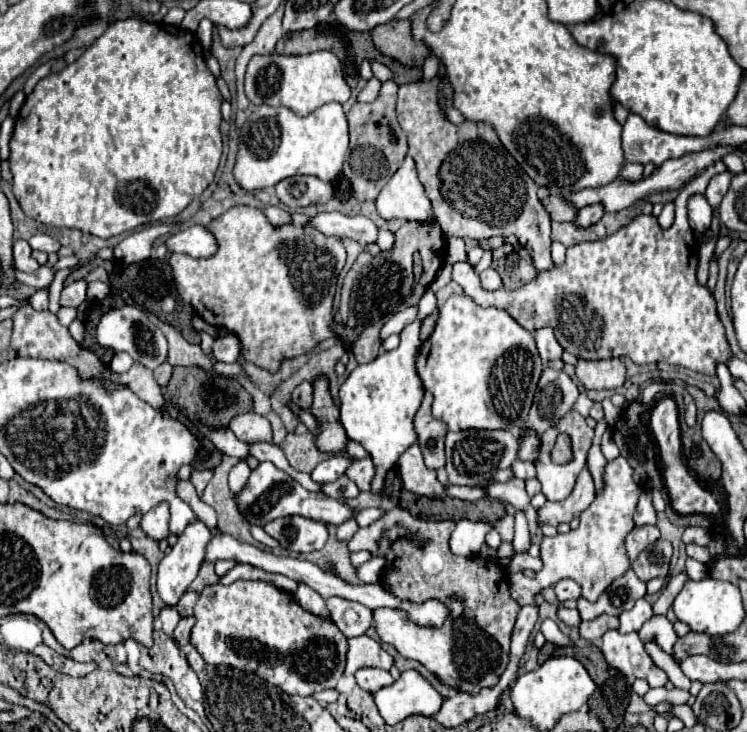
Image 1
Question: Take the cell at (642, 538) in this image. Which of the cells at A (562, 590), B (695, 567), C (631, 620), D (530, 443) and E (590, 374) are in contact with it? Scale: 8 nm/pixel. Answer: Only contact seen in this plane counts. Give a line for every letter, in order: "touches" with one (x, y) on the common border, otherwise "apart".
A: apart
B: apart
C: apart
D: apart
E: apart

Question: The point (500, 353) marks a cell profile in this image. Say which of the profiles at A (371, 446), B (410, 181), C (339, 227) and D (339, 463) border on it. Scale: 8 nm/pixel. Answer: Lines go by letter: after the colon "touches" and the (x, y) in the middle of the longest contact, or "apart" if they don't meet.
A: touches (416, 369)
B: apart
C: apart
D: apart

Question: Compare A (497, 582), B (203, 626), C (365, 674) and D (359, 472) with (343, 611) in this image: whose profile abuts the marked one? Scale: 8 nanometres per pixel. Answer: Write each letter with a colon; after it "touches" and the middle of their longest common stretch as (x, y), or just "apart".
A: touches (373, 618)
B: touches (338, 628)
C: apart
D: apart

